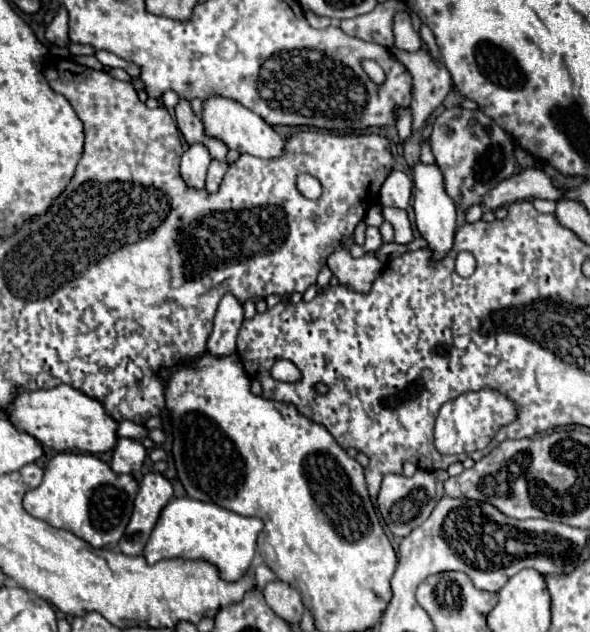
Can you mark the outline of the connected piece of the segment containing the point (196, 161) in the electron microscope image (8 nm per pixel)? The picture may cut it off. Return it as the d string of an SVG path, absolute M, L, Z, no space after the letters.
M191 144L181 156L181 176L191 188L205 188L205 174L209 168L211 156L205 144Z

